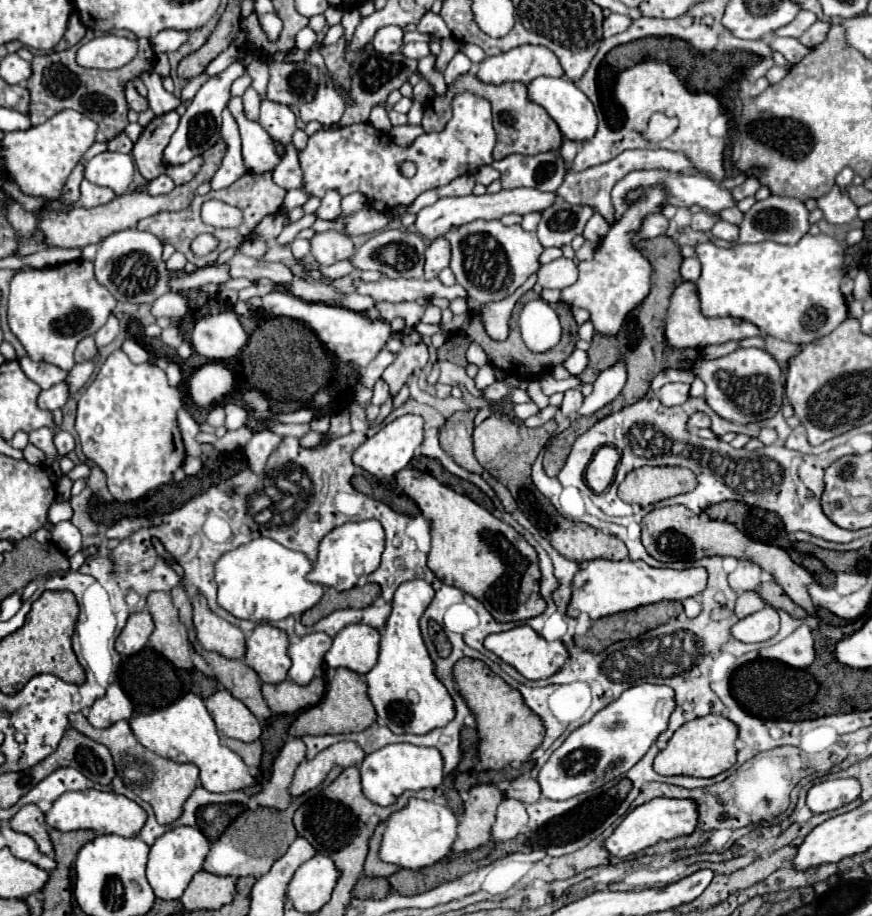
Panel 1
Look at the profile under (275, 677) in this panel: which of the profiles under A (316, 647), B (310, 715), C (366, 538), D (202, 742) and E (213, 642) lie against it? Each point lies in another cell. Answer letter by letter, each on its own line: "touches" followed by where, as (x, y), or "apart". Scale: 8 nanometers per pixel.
A: touches (289, 662)
B: apart
C: apart
D: apart
E: touches (245, 648)

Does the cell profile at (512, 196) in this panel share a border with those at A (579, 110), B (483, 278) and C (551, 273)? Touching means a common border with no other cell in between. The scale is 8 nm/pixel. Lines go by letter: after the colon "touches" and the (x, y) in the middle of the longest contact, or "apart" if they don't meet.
A: apart
B: touches (470, 222)
C: apart

